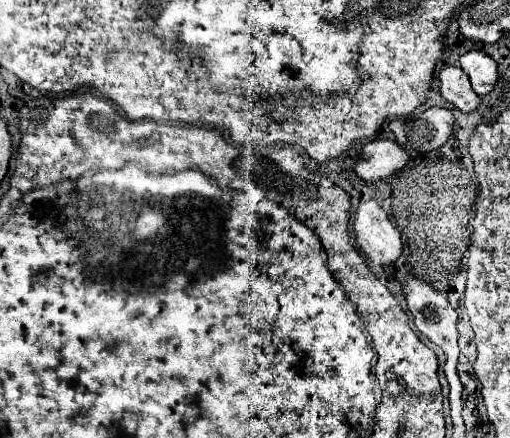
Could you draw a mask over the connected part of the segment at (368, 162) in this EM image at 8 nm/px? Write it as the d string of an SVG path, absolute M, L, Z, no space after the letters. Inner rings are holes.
M374 140L362 148L362 154L354 166L354 172L362 180L384 180L408 162L408 154L402 146L390 140Z

